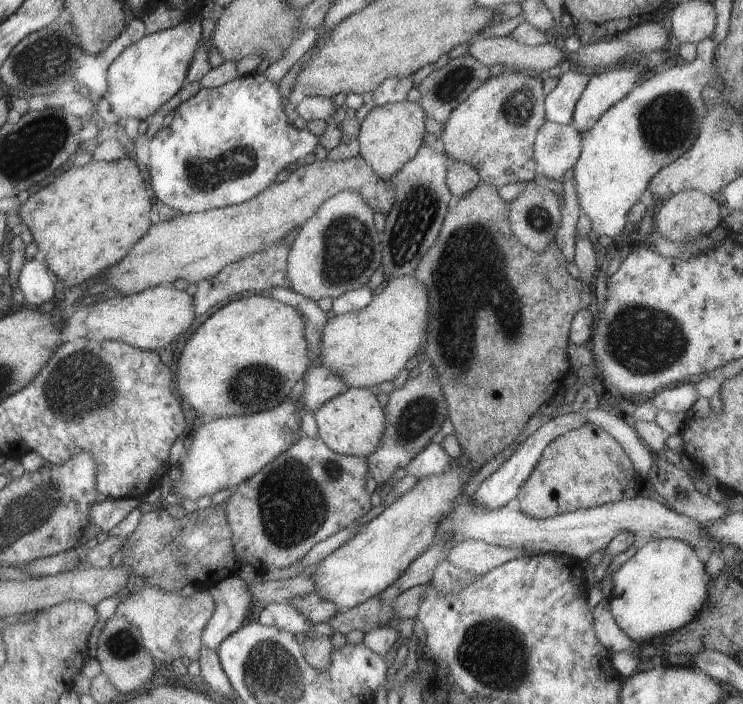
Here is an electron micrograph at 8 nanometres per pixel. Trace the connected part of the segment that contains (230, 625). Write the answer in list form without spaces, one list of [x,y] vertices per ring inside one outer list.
[[[228,576],[212,584],[208,591],[215,601],[209,622],[201,632],[202,646],[218,650],[220,642],[245,624],[253,598],[249,586],[237,576]]]

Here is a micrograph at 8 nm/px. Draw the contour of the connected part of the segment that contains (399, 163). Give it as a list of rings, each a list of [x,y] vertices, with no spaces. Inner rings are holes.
[[[418,101],[385,103],[370,109],[361,121],[357,139],[358,154],[372,168],[381,180],[392,180],[401,167],[415,156],[417,149],[423,144],[424,112]]]

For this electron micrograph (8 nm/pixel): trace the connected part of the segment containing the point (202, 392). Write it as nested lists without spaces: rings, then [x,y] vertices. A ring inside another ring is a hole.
[[[256,294],[225,304],[189,336],[173,372],[175,391],[201,418],[255,414],[281,404],[308,363],[301,312]]]

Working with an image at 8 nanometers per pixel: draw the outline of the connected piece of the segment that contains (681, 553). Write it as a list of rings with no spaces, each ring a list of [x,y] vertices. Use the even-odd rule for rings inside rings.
[[[657,539],[651,540],[651,542],[641,542],[636,552],[627,561],[625,561],[616,571],[610,574],[613,581],[613,588],[610,590],[611,596],[609,598],[609,608],[613,620],[617,623],[617,626],[623,631],[625,636],[628,636],[633,642],[638,645],[649,643],[655,636],[661,636],[667,633],[678,631],[680,628],[687,626],[692,620],[697,618],[703,604],[707,600],[707,587],[711,578],[705,572],[704,556],[697,553],[694,547],[690,547],[687,543],[684,543],[679,539]]]

